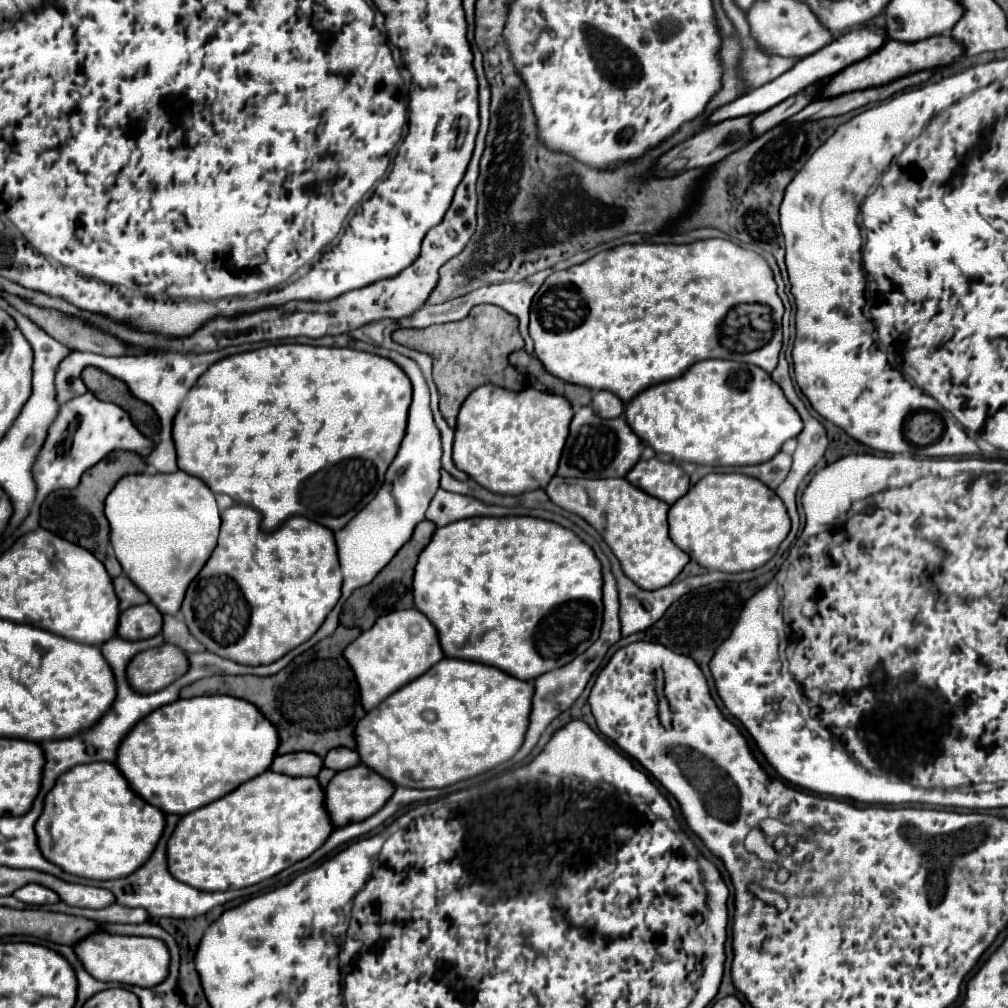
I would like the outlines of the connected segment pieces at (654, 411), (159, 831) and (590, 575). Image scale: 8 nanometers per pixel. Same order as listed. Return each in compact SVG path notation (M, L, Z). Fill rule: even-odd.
M707 359L681 377L653 385L627 403L629 427L657 453L703 465L759 465L773 459L787 439L801 433L803 421L771 375L749 363Z
M87 763L77 765L63 773L55 787L45 797L45 807L35 823L37 841L43 857L47 857L51 863L59 865L67 873L73 873L77 877L85 879L121 879L131 875L131 871L137 871L155 851L155 843L159 843L165 829L165 813L157 807L143 801L127 783L123 773L119 773L115 763Z
M513 515L513 517L469 517L455 523L449 523L445 527L439 527L431 539L431 543L421 551L419 561L415 565L415 577L413 577L413 595L415 595L415 609L423 611L429 621L435 625L439 633L439 643L445 653L445 657L455 659L469 659L479 661L485 665L495 665L497 669L519 677L523 681L533 681L539 675L563 667L573 657L585 653L595 639L599 639L599 631L603 625L603 575L601 575L601 561L595 557L595 551L583 543L571 529L565 529L553 521L525 517L525 515Z

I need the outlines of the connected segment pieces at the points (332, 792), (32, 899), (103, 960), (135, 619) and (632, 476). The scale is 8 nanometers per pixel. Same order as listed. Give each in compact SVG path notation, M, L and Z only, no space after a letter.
M361 763L359 767L339 771L331 779L331 783L325 787L325 805L333 825L343 827L375 815L391 799L391 791L395 791L395 785L389 779L383 779L383 775L379 775L377 771L371 771L371 767Z
M35 883L21 887L19 891L13 893L13 897L23 903L29 903L29 905L53 905L59 901L59 895L55 895L55 891L51 891L49 887L43 887L43 885L35 885Z
M95 933L75 945L75 953L79 955L83 967L89 975L99 981L139 985L139 987L155 987L167 979L169 971L169 949L161 939L155 937L127 937L113 933Z
M145 603L121 613L117 635L129 641L139 641L159 635L161 629L163 629L163 615L155 605Z
M657 457L635 463L635 467L627 473L627 479L635 487L663 499L669 505L689 491L689 475L677 463L667 463Z

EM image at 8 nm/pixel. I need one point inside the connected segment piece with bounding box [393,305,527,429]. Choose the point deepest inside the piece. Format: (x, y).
(473, 352)

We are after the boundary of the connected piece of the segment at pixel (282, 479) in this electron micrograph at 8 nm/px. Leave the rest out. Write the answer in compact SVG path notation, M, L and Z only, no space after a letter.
M269 345L255 351L239 353L221 359L215 363L205 377L191 387L187 397L183 399L179 413L173 421L173 439L177 449L177 463L179 469L183 469L189 475L199 477L209 485L213 493L225 493L233 501L243 503L247 507L257 509L263 515L261 527L267 531L277 529L281 523L285 523L291 515L303 515L309 517L331 531L339 531L345 527L367 503L371 503L373 495L379 491L385 479L385 471L395 459L399 445L405 437L407 427L407 411L411 405L411 381L403 373L403 369L393 363L391 359L371 355L365 351L355 349L339 349L339 347L313 347L313 345Z

